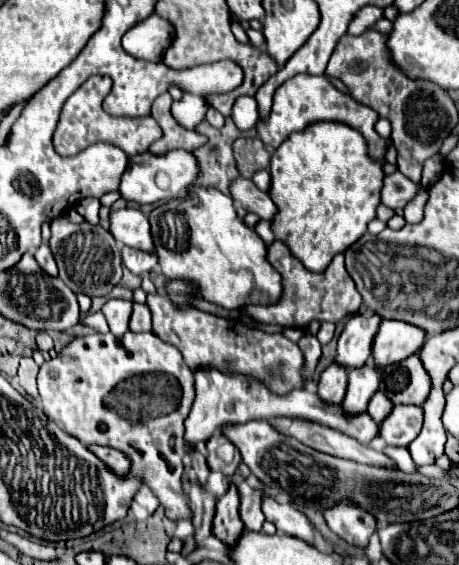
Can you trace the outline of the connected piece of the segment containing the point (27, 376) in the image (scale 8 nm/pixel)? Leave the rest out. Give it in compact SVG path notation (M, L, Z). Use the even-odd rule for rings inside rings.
M23 357L21 359L21 367L19 367L19 385L31 395L31 397L37 397L37 385L35 385L35 379L37 379L37 363L31 359L31 357Z

